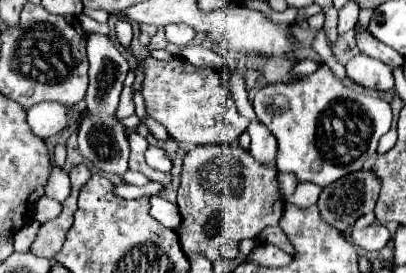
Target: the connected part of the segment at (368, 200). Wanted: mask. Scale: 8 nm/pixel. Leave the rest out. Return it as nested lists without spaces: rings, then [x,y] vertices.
[[[357,170],[357,172],[351,172],[339,180],[335,180],[333,184],[325,186],[321,196],[319,196],[319,212],[321,212],[321,218],[337,228],[339,232],[347,232],[355,220],[367,212],[373,212],[375,208],[375,202],[377,202],[377,196],[379,196],[379,190],[381,190],[381,180],[379,176],[373,172],[373,170]]]

